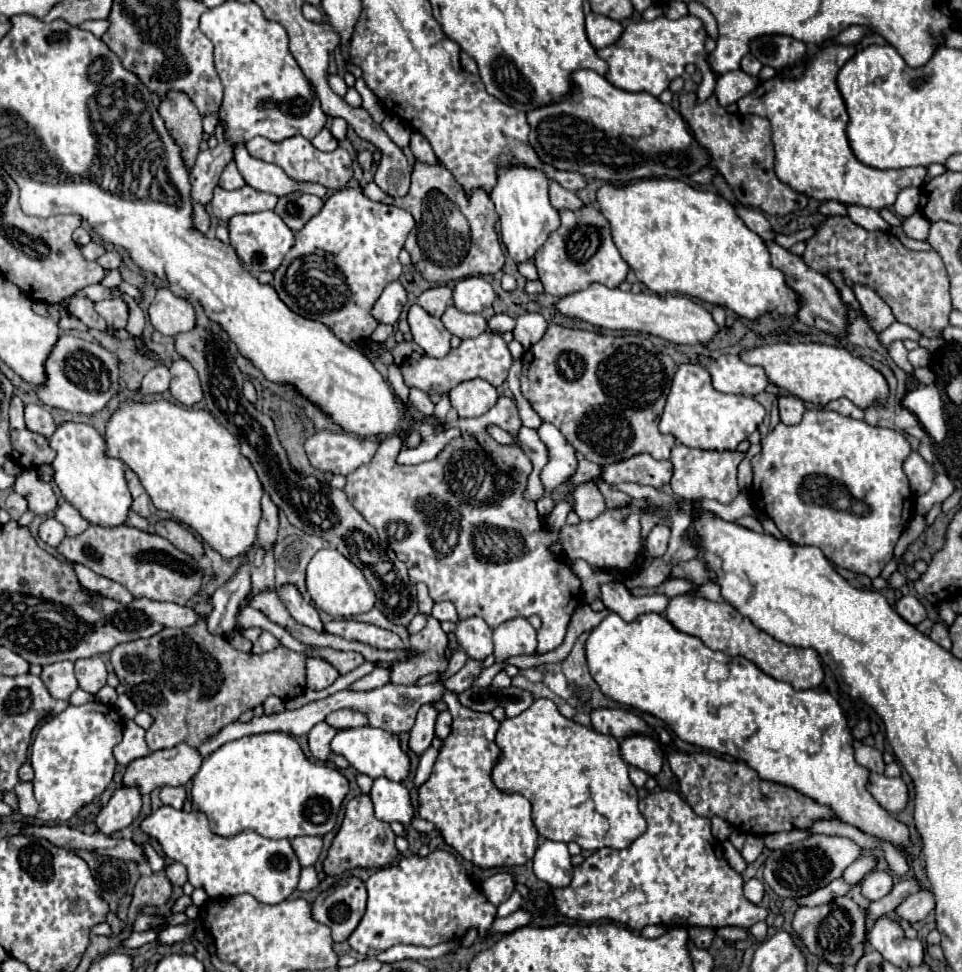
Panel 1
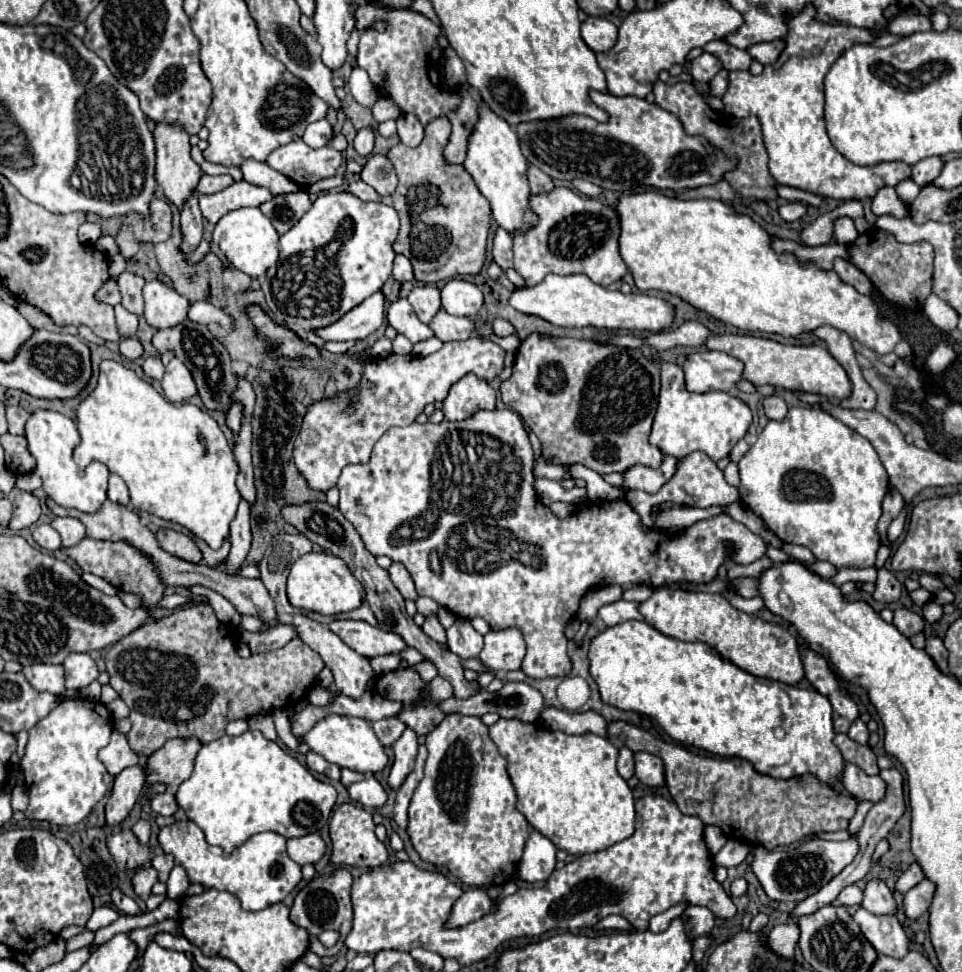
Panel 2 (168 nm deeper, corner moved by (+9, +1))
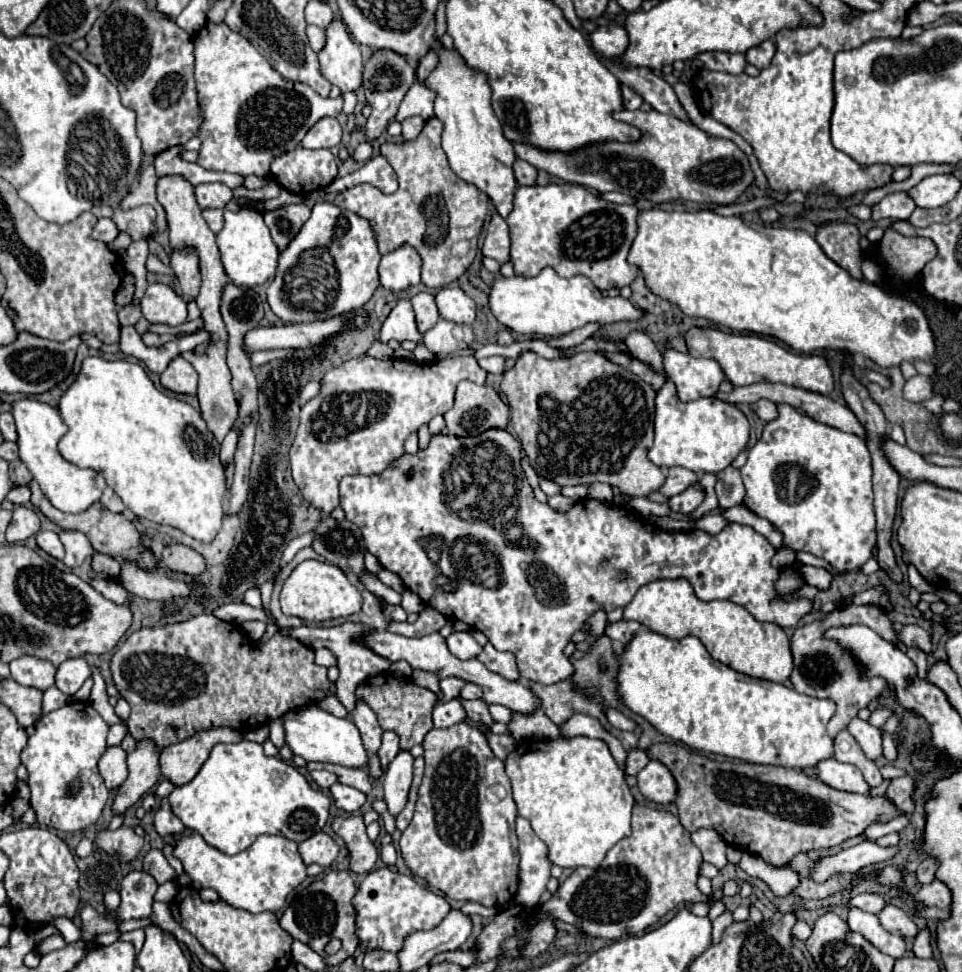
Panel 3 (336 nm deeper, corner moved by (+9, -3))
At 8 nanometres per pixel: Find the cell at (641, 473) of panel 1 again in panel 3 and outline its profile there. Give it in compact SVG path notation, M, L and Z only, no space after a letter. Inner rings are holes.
M671 467L669 469L669 475L667 475L667 481L663 485L663 489L659 489L663 495L667 497L673 497L673 495L679 495L683 493L685 489L693 487L699 483L699 475L689 471L689 469L679 469L679 467Z

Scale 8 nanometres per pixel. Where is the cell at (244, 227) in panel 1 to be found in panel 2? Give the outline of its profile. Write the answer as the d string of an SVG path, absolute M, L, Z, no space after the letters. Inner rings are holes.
M247 207L247 209L231 211L225 217L221 217L219 223L215 225L213 241L219 243L219 249L225 253L227 261L235 269L247 273L249 277L265 275L265 271L271 265L275 265L279 259L279 249L277 249L279 233L271 225L271 221L261 213L259 207Z

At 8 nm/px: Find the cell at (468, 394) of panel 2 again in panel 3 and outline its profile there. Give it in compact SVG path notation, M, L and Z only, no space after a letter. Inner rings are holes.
M461 381L455 393L455 405L445 413L445 423L449 435L455 437L475 437L489 429L507 429L509 425L509 407L499 397L499 393L489 385L477 385L471 381Z

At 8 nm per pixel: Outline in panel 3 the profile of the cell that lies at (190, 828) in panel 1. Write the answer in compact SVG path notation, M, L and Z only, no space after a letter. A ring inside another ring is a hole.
M193 833L189 837L181 837L173 849L173 855L183 863L185 873L191 877L195 889L215 889L231 907L245 909L249 913L279 911L285 903L285 897L307 877L297 843L281 835L259 835L249 849L229 857L211 847L201 835Z

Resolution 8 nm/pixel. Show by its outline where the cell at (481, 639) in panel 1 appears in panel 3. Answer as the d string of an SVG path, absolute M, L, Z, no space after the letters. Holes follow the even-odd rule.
M451 633L447 637L449 651L459 659L473 659L481 653L481 645L471 637L471 633Z

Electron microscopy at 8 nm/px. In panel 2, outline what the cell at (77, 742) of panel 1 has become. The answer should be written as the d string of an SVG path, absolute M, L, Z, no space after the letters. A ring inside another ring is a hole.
M65 699L29 729L25 755L19 761L29 793L29 807L25 809L29 819L75 825L89 815L107 791L109 773L99 761L97 751L109 743L111 731L113 717L107 707L89 699Z

